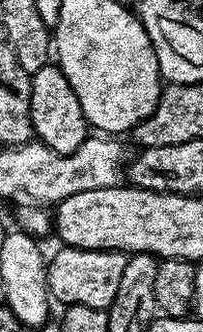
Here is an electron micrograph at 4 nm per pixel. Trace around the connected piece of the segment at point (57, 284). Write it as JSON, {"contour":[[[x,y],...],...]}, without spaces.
{"contour":[[[64,246],[47,263],[47,293],[56,304],[67,307],[89,305],[92,309],[107,311],[125,269],[128,256],[121,251],[82,251],[80,247]]]}

